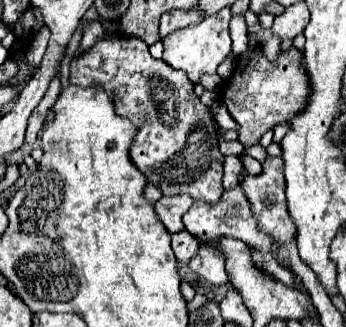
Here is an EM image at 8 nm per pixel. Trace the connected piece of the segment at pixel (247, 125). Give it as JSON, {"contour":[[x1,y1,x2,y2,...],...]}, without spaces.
{"contour":[[250,38,250,50,238,58,234,76,228,80,222,92,222,102,240,126,238,140,244,144,244,148,260,144,266,130,288,122,308,102,308,92,312,92,312,86,308,84,308,70,304,68,302,58,302,52,292,46,288,52,282,50,276,62,270,62,264,58,256,40]]}

